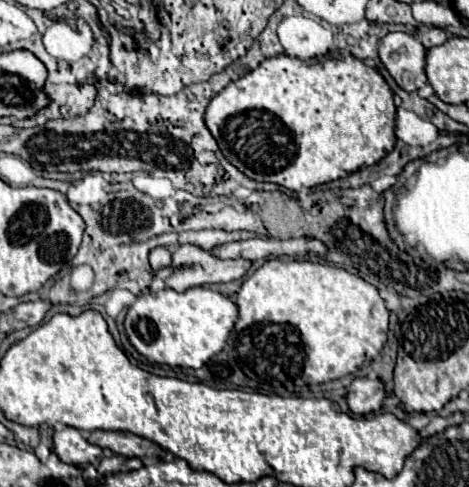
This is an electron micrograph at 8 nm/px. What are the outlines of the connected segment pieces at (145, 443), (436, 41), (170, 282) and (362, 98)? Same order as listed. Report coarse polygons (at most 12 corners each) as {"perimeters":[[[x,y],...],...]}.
{"perimeters":[[[92,431],[88,441],[124,457],[162,455],[156,443],[124,431]],[[426,27],[416,37],[426,49],[448,39],[444,29]],[[188,243],[168,267],[154,271],[182,293],[198,285],[236,281],[250,261],[220,259]],[[352,55],[268,57],[214,95],[224,157],[290,191],[396,143],[396,105]]]}

